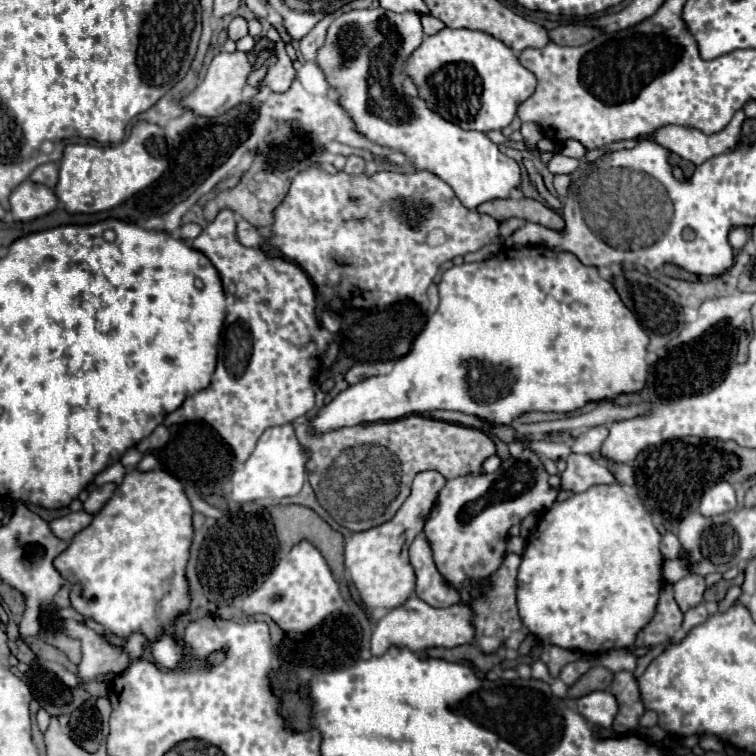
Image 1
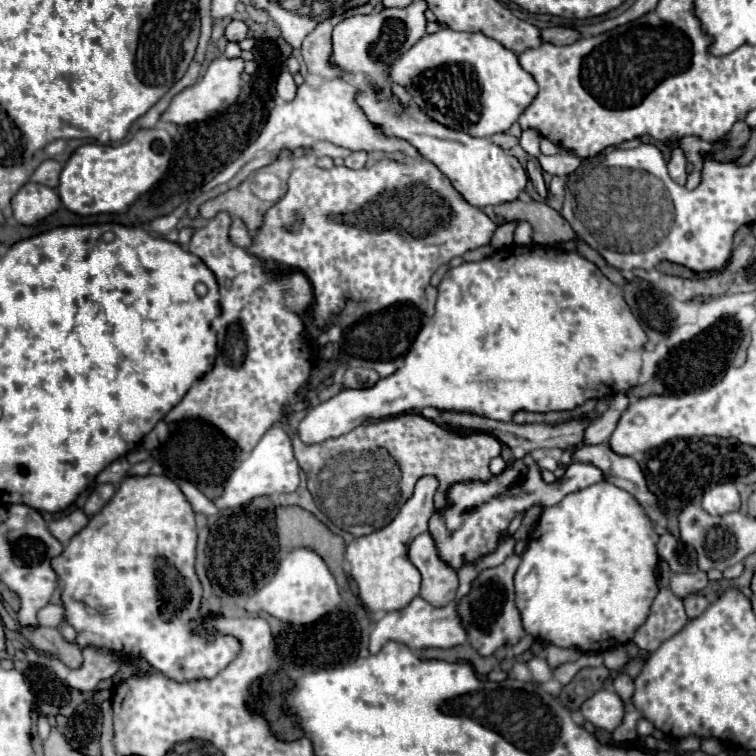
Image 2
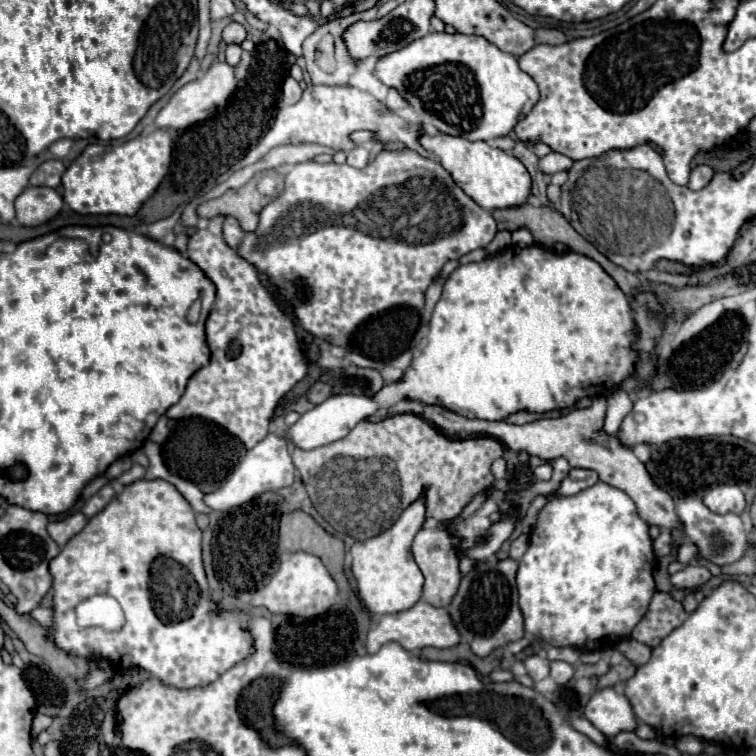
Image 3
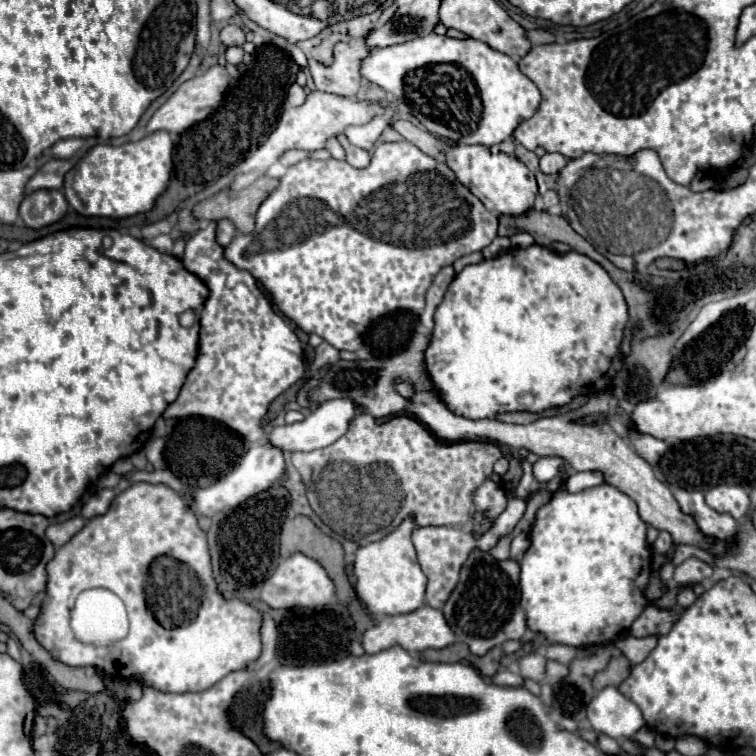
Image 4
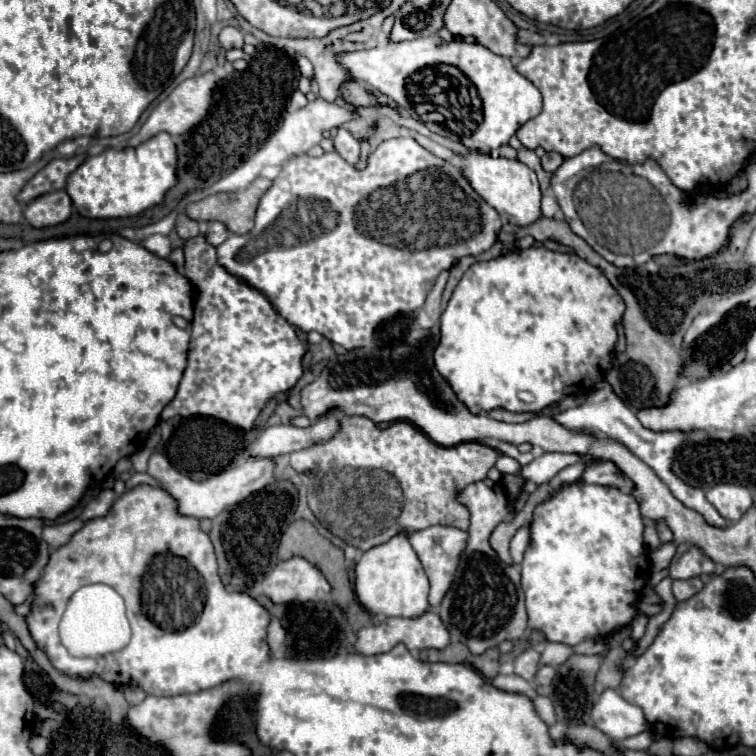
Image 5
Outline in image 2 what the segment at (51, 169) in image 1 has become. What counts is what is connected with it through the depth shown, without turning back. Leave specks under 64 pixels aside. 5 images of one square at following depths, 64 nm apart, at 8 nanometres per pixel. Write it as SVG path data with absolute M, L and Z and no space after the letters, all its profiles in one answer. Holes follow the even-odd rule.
M46 160L46 162L42 162L36 168L36 172L30 176L30 180L32 182L38 182L38 184L44 184L44 186L50 186L50 188L56 188L58 186L60 170L62 170L62 164L60 162Z

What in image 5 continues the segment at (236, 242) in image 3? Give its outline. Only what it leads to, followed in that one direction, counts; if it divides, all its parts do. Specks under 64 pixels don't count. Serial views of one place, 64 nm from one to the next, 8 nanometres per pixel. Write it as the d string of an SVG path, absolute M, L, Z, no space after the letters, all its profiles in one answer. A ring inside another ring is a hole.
M210 222L208 230L206 230L206 240L214 246L220 246L226 238L230 236L230 230L226 228L226 224L222 222Z

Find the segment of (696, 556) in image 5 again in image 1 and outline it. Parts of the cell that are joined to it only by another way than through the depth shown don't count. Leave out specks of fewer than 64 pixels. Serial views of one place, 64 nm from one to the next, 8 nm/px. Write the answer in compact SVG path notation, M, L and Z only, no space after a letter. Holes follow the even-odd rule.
M686 576L684 580L678 580L674 584L674 598L682 612L696 608L704 600L704 592L706 592L706 584L702 576Z

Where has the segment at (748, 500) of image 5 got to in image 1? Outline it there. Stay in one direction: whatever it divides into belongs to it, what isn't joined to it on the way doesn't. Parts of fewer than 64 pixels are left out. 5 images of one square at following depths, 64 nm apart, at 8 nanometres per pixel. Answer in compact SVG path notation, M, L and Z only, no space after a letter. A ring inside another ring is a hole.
M718 482L716 486L712 486L700 502L698 512L702 516L718 516L724 512L730 512L736 508L736 494L734 488L728 482Z

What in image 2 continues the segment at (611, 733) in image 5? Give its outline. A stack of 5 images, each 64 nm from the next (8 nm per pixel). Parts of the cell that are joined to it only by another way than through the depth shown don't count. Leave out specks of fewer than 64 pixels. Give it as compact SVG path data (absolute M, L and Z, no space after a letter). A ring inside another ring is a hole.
M600 690L580 706L580 714L596 728L612 732L624 716L624 704L616 692Z

